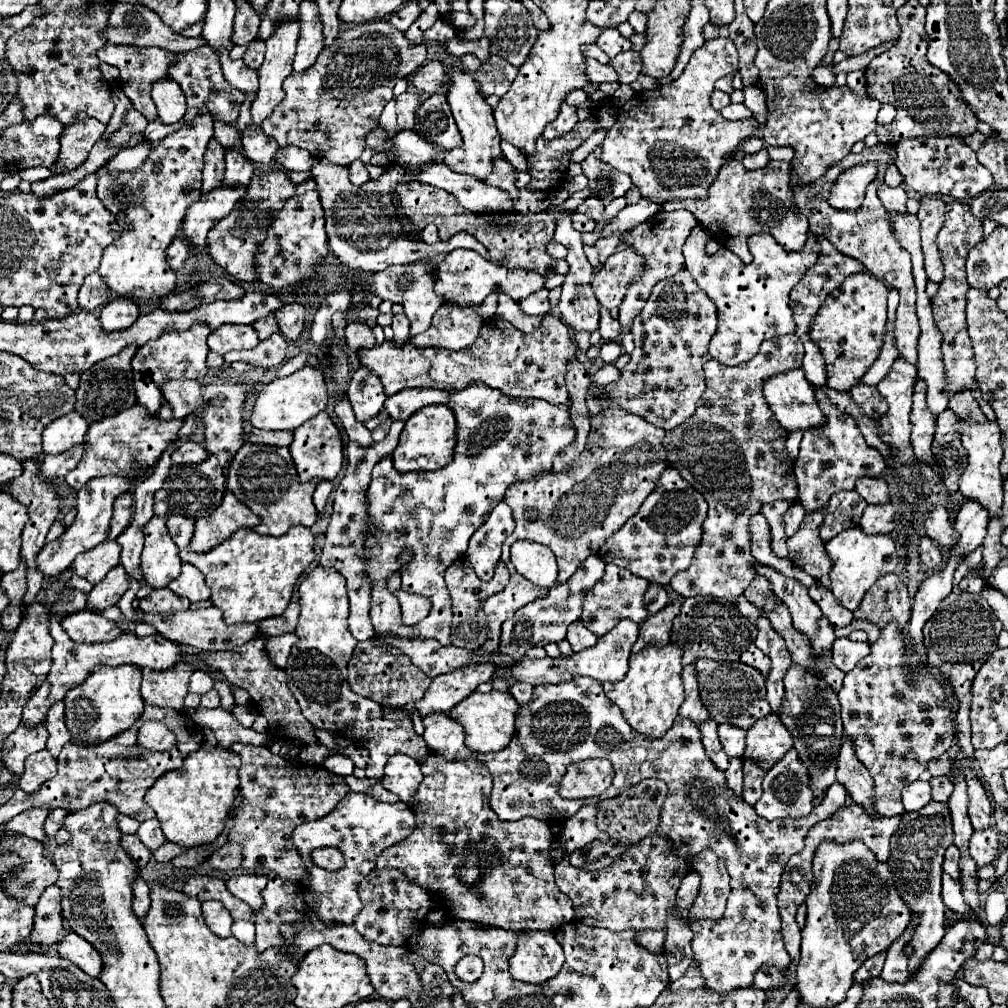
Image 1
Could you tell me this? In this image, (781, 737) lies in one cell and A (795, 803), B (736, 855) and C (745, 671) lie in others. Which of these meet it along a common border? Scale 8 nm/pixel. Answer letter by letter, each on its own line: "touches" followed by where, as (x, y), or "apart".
A: touches (766, 773)
B: touches (746, 802)
C: touches (756, 721)

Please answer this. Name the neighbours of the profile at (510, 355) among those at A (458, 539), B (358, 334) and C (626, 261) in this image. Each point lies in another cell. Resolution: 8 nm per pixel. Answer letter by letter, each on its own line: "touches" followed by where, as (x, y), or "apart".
A: touches (453, 391)
B: touches (366, 348)
C: apart

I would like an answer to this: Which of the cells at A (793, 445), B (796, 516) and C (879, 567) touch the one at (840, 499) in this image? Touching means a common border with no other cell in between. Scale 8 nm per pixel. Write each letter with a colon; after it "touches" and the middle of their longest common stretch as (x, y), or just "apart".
A: apart
B: apart
C: touches (841, 531)

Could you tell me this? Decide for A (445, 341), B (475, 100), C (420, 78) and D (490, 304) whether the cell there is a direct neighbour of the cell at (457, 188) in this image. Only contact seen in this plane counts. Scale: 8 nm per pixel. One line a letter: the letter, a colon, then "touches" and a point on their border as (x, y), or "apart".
A: apart
B: touches (460, 172)
C: apart
D: apart

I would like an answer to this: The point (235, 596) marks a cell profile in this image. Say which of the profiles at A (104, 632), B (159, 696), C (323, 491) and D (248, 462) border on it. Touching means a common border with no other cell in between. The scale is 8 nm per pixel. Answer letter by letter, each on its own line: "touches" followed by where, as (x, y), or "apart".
A: apart
B: apart
C: apart
D: touches (283, 533)

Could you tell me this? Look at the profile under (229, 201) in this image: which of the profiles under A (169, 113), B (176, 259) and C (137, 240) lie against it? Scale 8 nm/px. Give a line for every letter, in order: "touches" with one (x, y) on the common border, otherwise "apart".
A: apart
B: touches (186, 240)
C: touches (186, 212)

